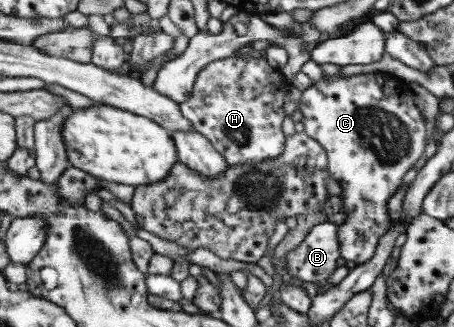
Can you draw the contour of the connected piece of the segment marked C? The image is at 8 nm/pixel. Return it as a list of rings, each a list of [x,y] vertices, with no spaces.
[[[381,72],[320,79],[303,91],[299,110],[303,115],[304,131],[326,148],[330,174],[341,187],[339,212],[345,213],[346,218],[338,226],[340,256],[354,264],[368,262],[390,224],[386,207],[388,199],[400,187],[402,176],[424,153],[424,122],[411,99],[410,89],[404,79]]]

